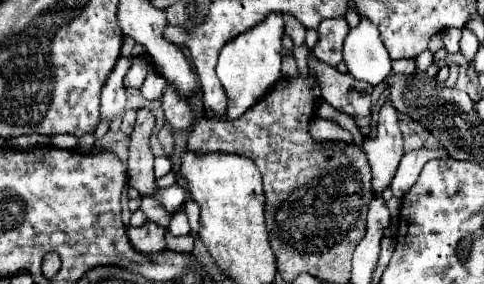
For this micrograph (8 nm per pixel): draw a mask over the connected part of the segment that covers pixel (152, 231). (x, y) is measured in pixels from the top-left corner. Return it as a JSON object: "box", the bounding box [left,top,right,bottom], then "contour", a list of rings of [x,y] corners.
{"box":[128,221,166,253],"contour":[[[146,221],[142,227],[130,227],[128,237],[130,237],[130,243],[142,253],[156,253],[166,249],[164,227],[152,221]]]}

